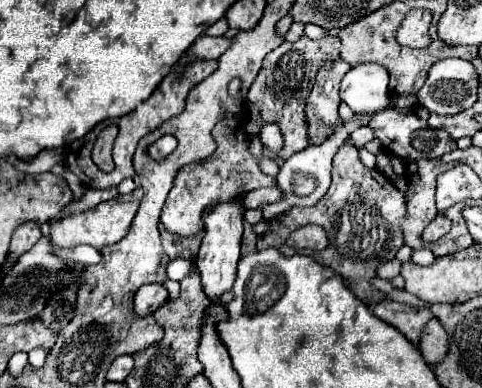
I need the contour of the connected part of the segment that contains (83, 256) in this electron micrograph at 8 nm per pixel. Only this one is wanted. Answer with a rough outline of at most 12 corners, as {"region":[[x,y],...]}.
{"region":[[50,242],[52,254],[64,260],[90,266],[100,262],[92,246],[76,246],[62,250]]}

